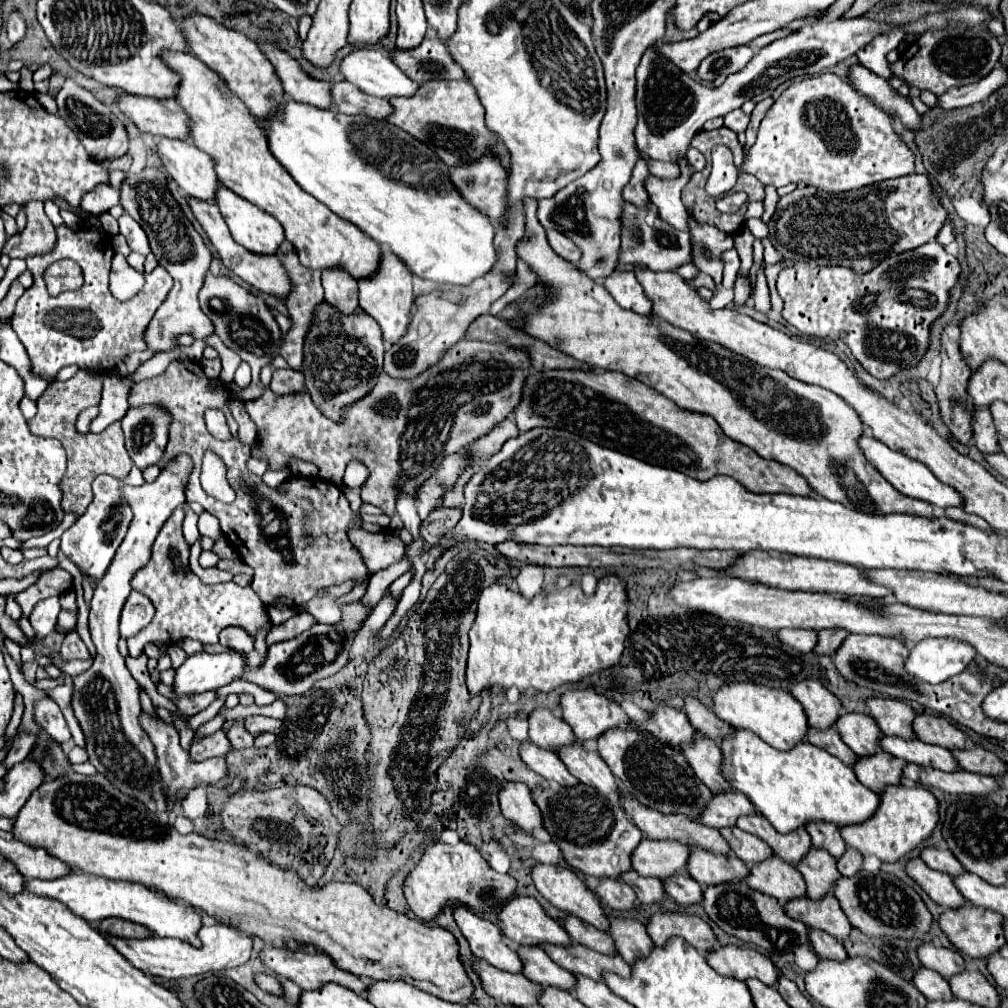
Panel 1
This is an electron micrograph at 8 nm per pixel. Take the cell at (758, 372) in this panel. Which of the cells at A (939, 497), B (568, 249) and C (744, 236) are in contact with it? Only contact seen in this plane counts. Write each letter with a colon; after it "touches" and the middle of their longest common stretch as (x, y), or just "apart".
A: touches (885, 478)
B: touches (555, 251)
C: apart

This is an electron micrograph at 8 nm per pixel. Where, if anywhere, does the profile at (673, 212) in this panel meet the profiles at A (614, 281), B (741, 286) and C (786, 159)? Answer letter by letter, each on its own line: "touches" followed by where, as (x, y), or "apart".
A: apart
B: apart
C: apart

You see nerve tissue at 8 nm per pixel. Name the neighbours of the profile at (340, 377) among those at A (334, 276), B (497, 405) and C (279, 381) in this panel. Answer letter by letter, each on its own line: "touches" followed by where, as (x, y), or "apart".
A: touches (339, 310)
B: touches (342, 407)
C: touches (304, 379)

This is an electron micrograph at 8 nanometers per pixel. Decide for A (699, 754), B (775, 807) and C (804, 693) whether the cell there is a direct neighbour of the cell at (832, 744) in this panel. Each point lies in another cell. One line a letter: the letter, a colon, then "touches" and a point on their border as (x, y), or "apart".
A: apart
B: touches (829, 753)
C: touches (822, 730)

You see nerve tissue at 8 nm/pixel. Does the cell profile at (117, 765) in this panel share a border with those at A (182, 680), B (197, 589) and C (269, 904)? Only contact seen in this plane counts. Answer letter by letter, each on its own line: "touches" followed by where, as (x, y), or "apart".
A: apart
B: touches (151, 548)
C: touches (119, 789)

